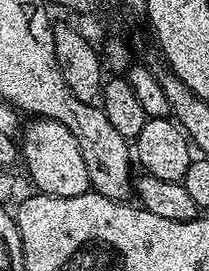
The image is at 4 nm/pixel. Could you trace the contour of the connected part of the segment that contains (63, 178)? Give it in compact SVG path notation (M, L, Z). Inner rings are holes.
M35 118L24 131L25 127L21 132L22 139L20 138L20 159L41 194L80 197L85 191L91 190L88 165L84 165L80 145L76 145L76 137L72 137L64 125L51 119Z

